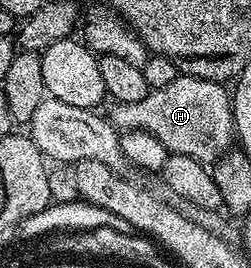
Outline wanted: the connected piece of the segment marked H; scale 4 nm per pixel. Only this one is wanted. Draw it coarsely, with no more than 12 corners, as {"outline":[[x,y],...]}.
{"outline":[[179,73],[136,104],[119,131],[170,154],[218,161],[234,130],[231,91]]}

